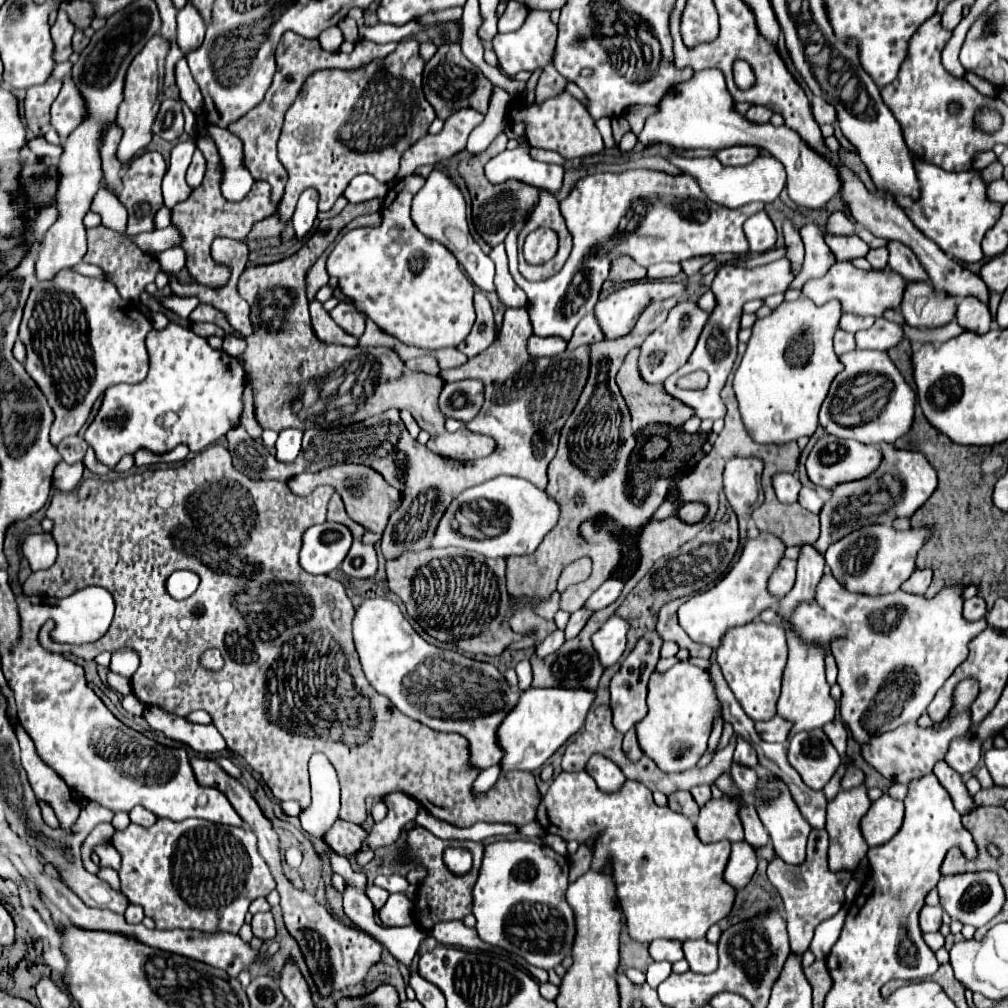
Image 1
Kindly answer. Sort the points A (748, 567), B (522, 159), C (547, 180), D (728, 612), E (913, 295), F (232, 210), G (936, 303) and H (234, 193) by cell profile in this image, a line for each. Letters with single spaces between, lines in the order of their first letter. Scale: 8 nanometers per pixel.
A D
B C
E G
F
H

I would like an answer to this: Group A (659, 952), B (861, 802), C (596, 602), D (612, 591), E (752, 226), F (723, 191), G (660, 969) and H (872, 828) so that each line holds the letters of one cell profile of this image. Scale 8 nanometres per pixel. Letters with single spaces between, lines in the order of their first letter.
A
B
C D
E
F
G
H

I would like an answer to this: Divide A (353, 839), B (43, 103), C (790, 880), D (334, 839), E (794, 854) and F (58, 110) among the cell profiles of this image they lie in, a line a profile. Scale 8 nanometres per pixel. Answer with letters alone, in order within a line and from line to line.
A D
B
C
E
F

